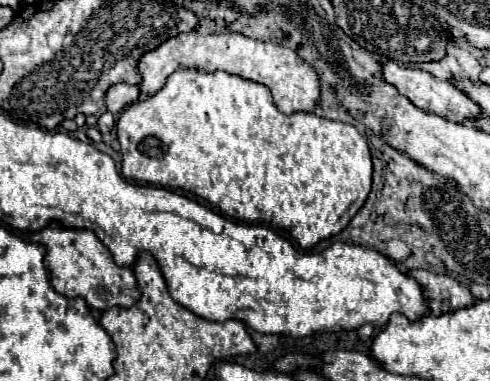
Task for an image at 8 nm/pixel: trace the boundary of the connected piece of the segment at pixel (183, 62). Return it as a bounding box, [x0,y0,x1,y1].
[139,31,321,115]

